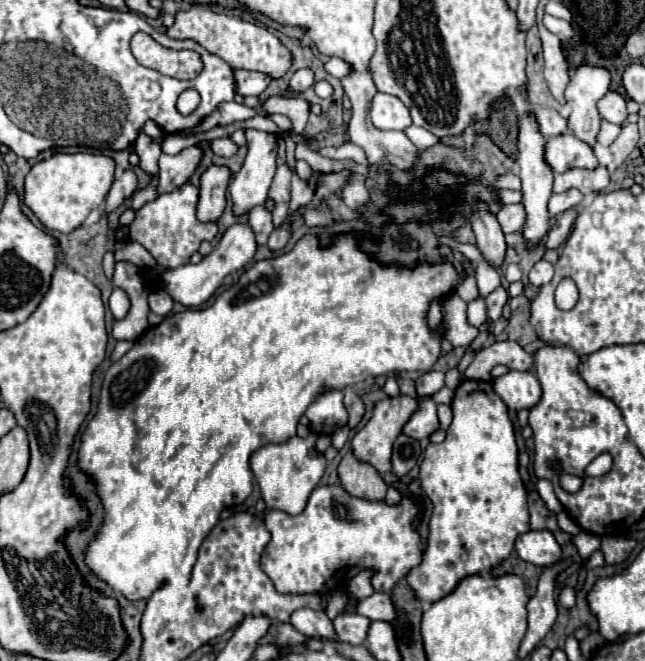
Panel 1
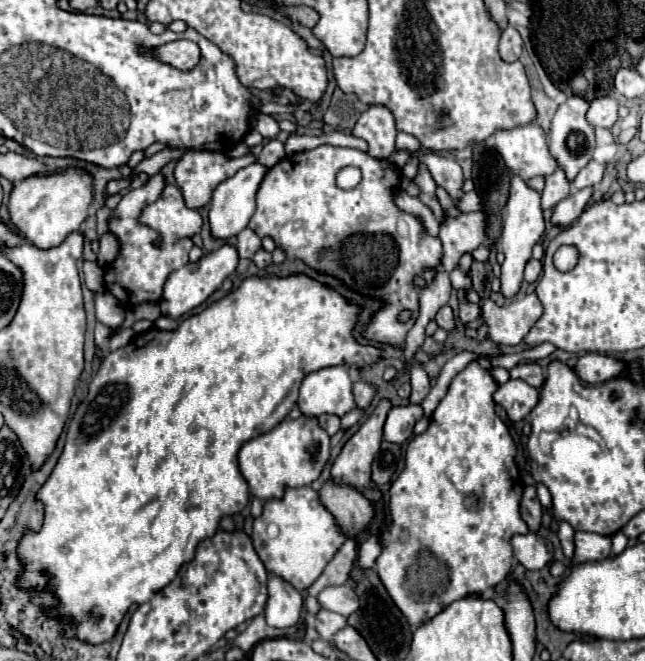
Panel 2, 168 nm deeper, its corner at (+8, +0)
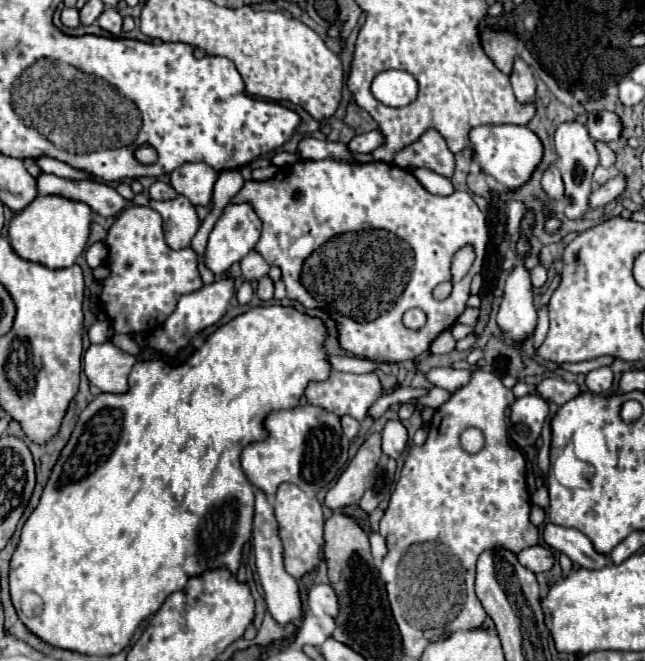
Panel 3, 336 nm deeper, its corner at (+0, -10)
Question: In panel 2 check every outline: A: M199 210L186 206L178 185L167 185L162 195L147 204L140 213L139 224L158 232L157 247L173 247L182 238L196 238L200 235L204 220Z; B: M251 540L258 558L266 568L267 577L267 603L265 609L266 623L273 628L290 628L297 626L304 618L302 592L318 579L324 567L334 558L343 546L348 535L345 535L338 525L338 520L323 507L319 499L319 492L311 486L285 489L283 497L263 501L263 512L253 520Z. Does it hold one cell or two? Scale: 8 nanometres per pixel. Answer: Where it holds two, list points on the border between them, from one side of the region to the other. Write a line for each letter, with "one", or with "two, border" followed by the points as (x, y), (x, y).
A: one
B: two, border (269, 574), (279, 576), (299, 592)

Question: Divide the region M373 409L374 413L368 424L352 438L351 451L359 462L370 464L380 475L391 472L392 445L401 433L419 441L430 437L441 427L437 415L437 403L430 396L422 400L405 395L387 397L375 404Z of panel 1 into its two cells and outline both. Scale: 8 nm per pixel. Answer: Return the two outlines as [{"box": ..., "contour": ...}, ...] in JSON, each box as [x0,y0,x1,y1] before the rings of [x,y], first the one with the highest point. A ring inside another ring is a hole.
[{"box":[351,395,418,475],"contour":[[[405,395],[393,398],[387,397],[375,404],[372,418],[351,440],[352,455],[359,462],[370,464],[380,475],[391,472],[392,445],[394,440],[402,433],[402,427],[404,427],[406,421],[416,411],[416,408],[418,408],[417,400]]]},{"box":[402,396,441,441],"contour":[[[430,396],[417,402],[418,408],[402,427],[402,434],[419,441],[430,437],[441,426],[437,415],[437,403]]]}]

